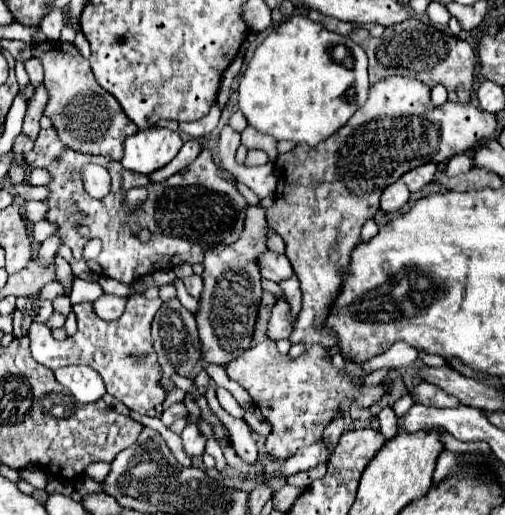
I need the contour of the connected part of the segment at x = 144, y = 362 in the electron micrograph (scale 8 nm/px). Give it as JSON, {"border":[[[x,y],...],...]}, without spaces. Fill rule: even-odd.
{"border":[[[134,295],[126,303],[126,311],[116,321],[102,321],[98,315],[94,315],[92,301],[82,301],[72,305],[72,311],[76,313],[78,331],[64,339],[55,340],[51,330],[44,323],[34,321],[28,331],[30,339],[30,351],[32,357],[46,365],[48,369],[68,367],[68,365],[88,365],[94,371],[100,373],[104,379],[106,391],[116,397],[120,403],[124,403],[128,409],[146,415],[148,409],[164,403],[166,389],[162,387],[162,369],[158,365],[152,337],[150,337],[150,323],[156,315],[158,307],[162,305],[160,299],[146,299],[144,295]]]}

